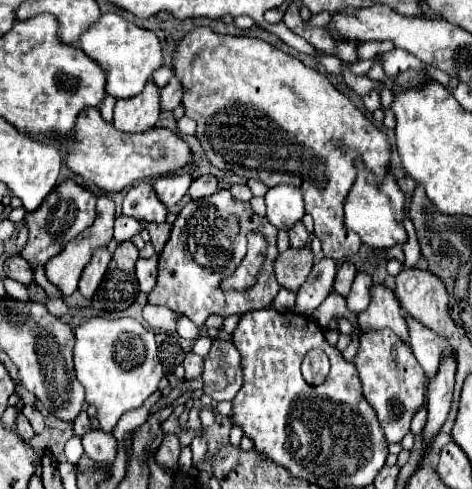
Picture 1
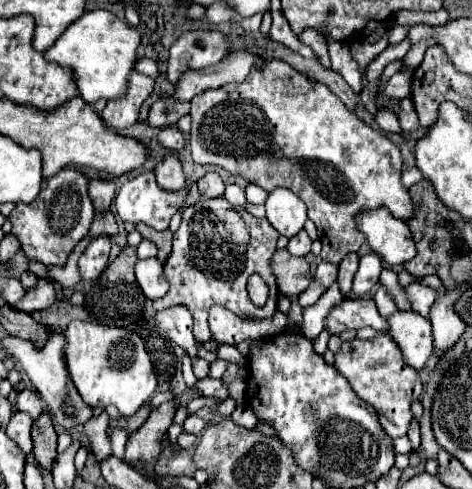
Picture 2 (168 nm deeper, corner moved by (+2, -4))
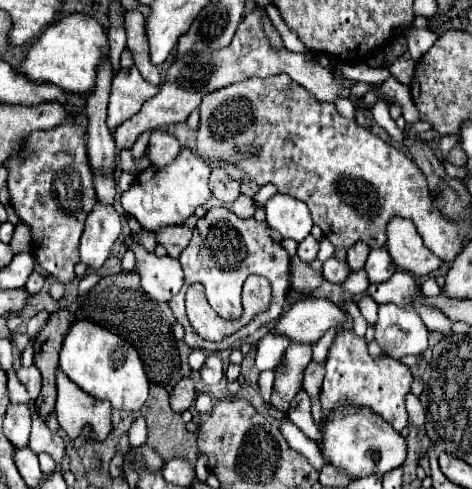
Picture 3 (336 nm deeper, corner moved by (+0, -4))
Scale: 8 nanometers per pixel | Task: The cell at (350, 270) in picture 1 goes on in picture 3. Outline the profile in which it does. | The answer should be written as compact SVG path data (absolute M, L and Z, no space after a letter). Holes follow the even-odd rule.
M356 242L356 244L352 244L348 248L348 258L346 260L348 260L352 272L356 272L356 270L360 270L364 266L364 262L368 258L368 252L370 252L370 248L368 248L366 242Z

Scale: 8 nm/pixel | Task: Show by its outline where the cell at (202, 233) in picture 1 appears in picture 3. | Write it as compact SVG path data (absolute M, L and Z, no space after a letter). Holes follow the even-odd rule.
M212 208L208 212L206 218L200 218L196 228L194 228L194 236L192 242L188 244L188 248L180 254L180 264L184 270L184 286L182 290L170 300L170 308L176 316L176 320L184 326L184 342L190 348L198 348L198 350L210 350L210 352L220 352L230 348L234 342L244 340L246 336L250 336L252 332L256 332L258 328L274 322L280 318L280 314L284 312L284 304L290 292L290 258L288 252L282 248L280 242L274 242L268 234L268 226L262 222L256 222L254 218L250 218L250 222L242 222L240 218L236 218L230 210L226 208ZM250 274L258 274L258 276L266 276L272 284L272 302L268 306L268 312L258 314L254 320L250 320L246 326L242 326L238 332L226 336L222 342L204 342L198 338L198 334L194 332L194 328L188 322L186 316L186 306L184 306L184 296L190 284L200 282L204 286L208 304L212 306L212 310L224 318L224 320L238 320L244 312L242 308L242 284Z

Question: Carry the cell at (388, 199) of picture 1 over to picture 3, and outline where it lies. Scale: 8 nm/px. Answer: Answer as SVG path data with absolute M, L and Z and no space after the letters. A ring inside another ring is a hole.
M392 218L388 226L388 242L386 248L394 260L394 264L414 276L426 276L438 270L444 260L434 256L422 242L416 232L414 222L404 218Z

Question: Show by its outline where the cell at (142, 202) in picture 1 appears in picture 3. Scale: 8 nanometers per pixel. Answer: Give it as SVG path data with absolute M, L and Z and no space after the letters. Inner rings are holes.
M182 148L176 160L166 166L150 166L142 170L134 184L122 194L120 202L122 208L140 222L140 226L146 232L156 232L158 228L164 226L180 226L194 214L194 210L202 204L206 204L212 198L210 186L208 186L208 176L210 176L210 166L206 160L198 158L190 148Z

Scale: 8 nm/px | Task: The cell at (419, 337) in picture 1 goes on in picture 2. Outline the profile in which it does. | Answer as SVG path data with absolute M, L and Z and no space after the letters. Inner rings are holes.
M396 312L388 318L388 334L400 346L406 362L422 370L432 354L432 326L430 320L422 318L416 312Z

